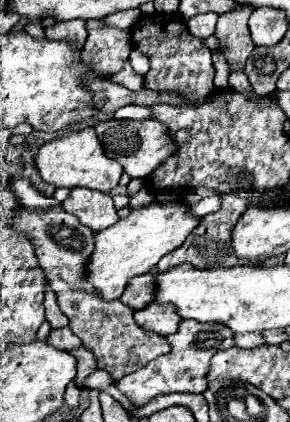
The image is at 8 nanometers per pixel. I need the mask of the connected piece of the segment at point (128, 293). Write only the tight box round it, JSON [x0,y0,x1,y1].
[120,272,154,310]

